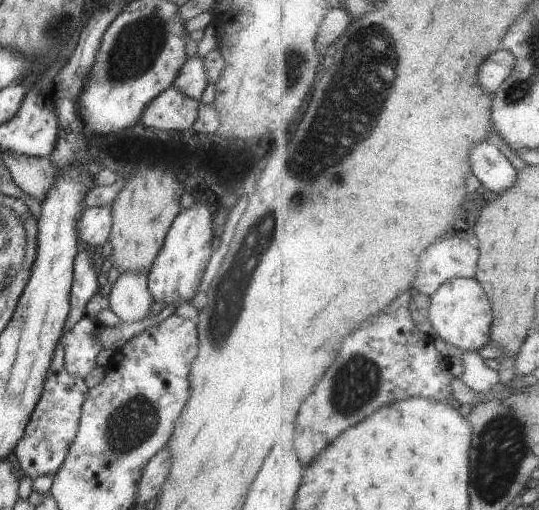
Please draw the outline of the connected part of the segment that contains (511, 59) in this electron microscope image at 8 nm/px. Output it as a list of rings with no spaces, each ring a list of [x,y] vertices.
[[[498,51],[492,57],[488,57],[488,61],[480,67],[480,83],[484,85],[486,91],[496,93],[498,87],[508,79],[508,75],[512,75],[516,65],[516,57],[510,51]]]

